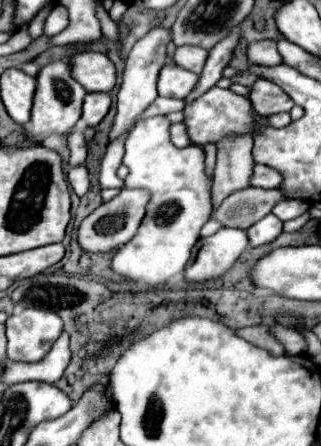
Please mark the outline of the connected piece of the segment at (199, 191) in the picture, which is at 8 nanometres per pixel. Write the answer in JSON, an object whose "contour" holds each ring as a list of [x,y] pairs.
{"contour":[[[165,116],[137,122],[125,140],[123,156],[123,164],[129,168],[125,186],[147,190],[151,200],[135,238],[117,250],[111,268],[135,282],[145,282],[151,288],[159,288],[171,276],[183,272],[191,248],[199,238],[199,230],[213,212],[213,176],[207,176],[205,172],[205,152],[199,146],[173,146],[169,128],[171,122]]]}

